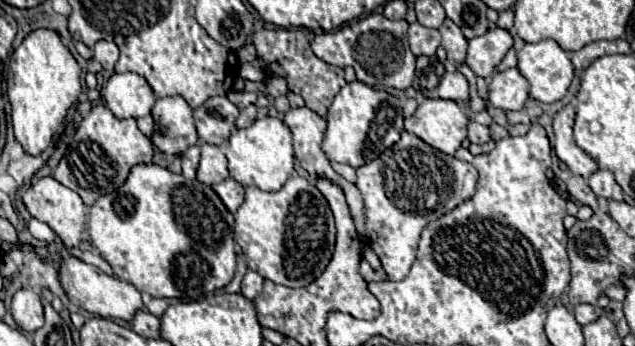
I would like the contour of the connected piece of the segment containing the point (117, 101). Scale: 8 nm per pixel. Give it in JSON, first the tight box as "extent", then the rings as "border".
{"extent":[104,73,156,119],"border":[[[114,73],[106,81],[104,101],[118,119],[138,119],[150,115],[156,97],[148,81],[138,73]]]}

